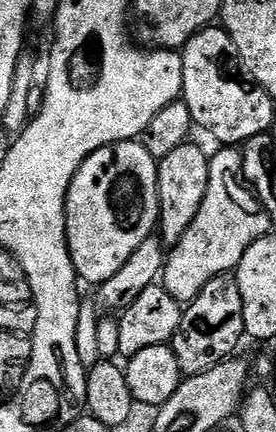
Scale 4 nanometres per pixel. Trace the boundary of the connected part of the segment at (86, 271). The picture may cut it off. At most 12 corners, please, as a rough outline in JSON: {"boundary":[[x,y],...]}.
{"boundary":[[139,140],[81,164],[67,193],[76,275],[98,284],[159,224]]}

